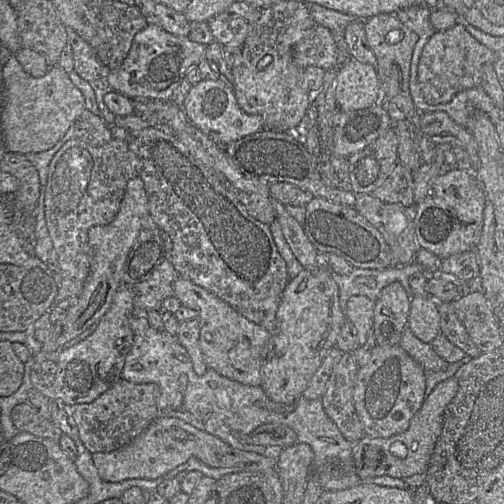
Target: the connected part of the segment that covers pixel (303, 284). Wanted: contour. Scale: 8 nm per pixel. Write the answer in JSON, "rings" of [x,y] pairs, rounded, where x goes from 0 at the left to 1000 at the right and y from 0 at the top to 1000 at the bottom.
{"rings":[[[651,530],[601,534],[587,550],[573,554],[548,619],[548,661],[534,661],[520,706],[518,770],[534,792],[558,802],[577,802],[601,780],[651,698],[667,687],[685,637],[683,615],[673,603],[673,573]]]}

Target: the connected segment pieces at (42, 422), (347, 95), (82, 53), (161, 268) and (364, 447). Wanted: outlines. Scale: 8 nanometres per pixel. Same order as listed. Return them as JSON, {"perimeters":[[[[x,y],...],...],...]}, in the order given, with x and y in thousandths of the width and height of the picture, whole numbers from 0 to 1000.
{"perimeters":[[[[58,800],[32,804],[22,817],[26,841],[40,857],[115,877],[127,859],[101,833],[85,829]]],[[[694,113],[667,155],[669,216],[690,222],[732,214],[754,204],[754,181],[746,133]]],[[[131,56],[135,83],[145,101],[147,143],[159,155],[183,165],[212,155],[218,139],[202,131],[181,91],[145,60]]],[[[327,512],[292,556],[262,569],[266,611],[321,617],[323,595],[345,587],[343,565],[353,550],[339,518]]],[[[901,746],[869,760],[853,784],[843,790],[802,857],[768,869],[720,865],[702,879],[698,911],[706,940],[716,950],[736,950],[762,942],[798,950],[823,940],[841,940],[863,879],[875,861],[883,810],[907,782],[907,776],[909,758]]]]}

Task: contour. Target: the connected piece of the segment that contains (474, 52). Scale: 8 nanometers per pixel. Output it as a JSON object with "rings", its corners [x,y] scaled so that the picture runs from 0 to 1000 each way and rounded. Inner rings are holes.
{"rings":[[[917,48],[865,62],[841,91],[829,127],[827,157],[843,200],[851,208],[885,204],[909,183],[954,169],[958,131],[966,125],[980,125],[978,101],[942,77]]]}

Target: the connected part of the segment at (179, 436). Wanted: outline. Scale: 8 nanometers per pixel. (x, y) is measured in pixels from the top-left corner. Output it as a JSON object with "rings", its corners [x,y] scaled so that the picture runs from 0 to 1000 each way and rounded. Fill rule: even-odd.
{"rings":[[[312,827],[254,883],[220,897],[183,901],[196,944],[212,956],[240,956],[266,948],[306,952],[367,919],[379,907],[429,929],[468,927],[476,935],[548,931],[546,911],[506,897],[466,891],[437,869],[347,827]]]}

